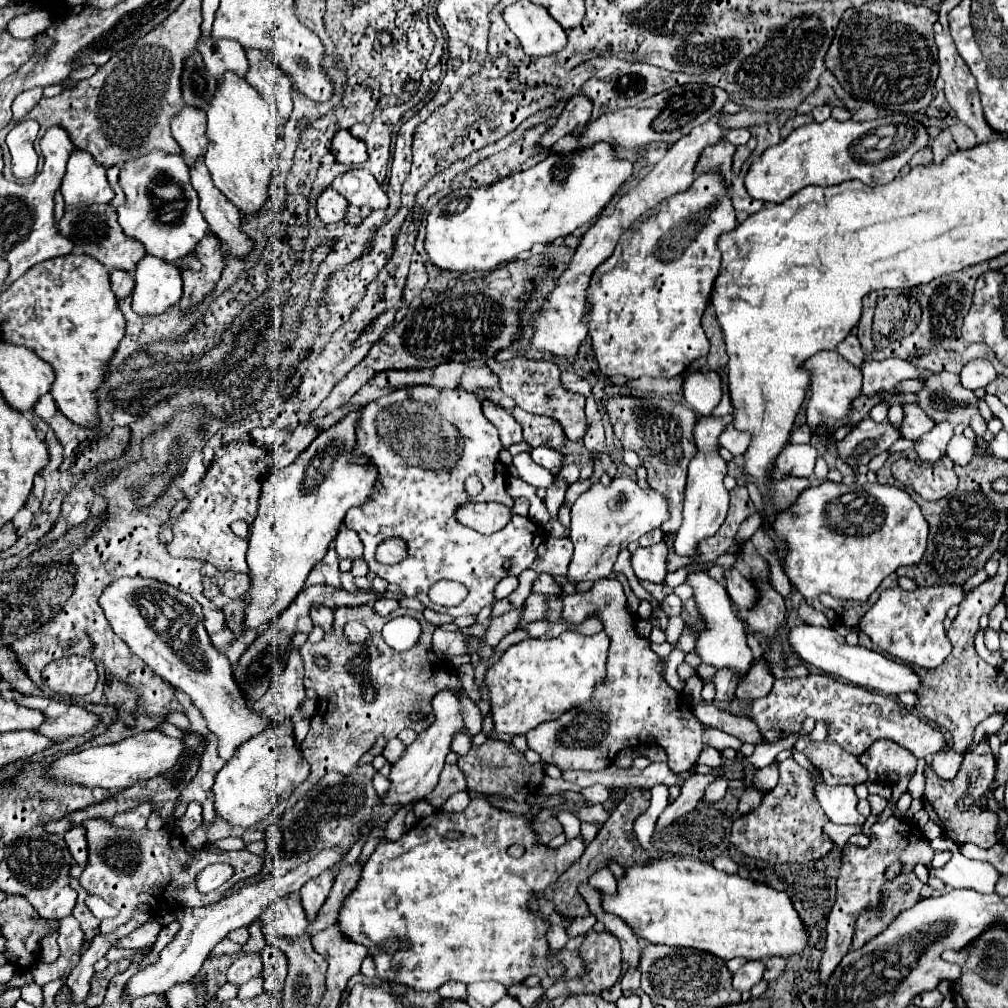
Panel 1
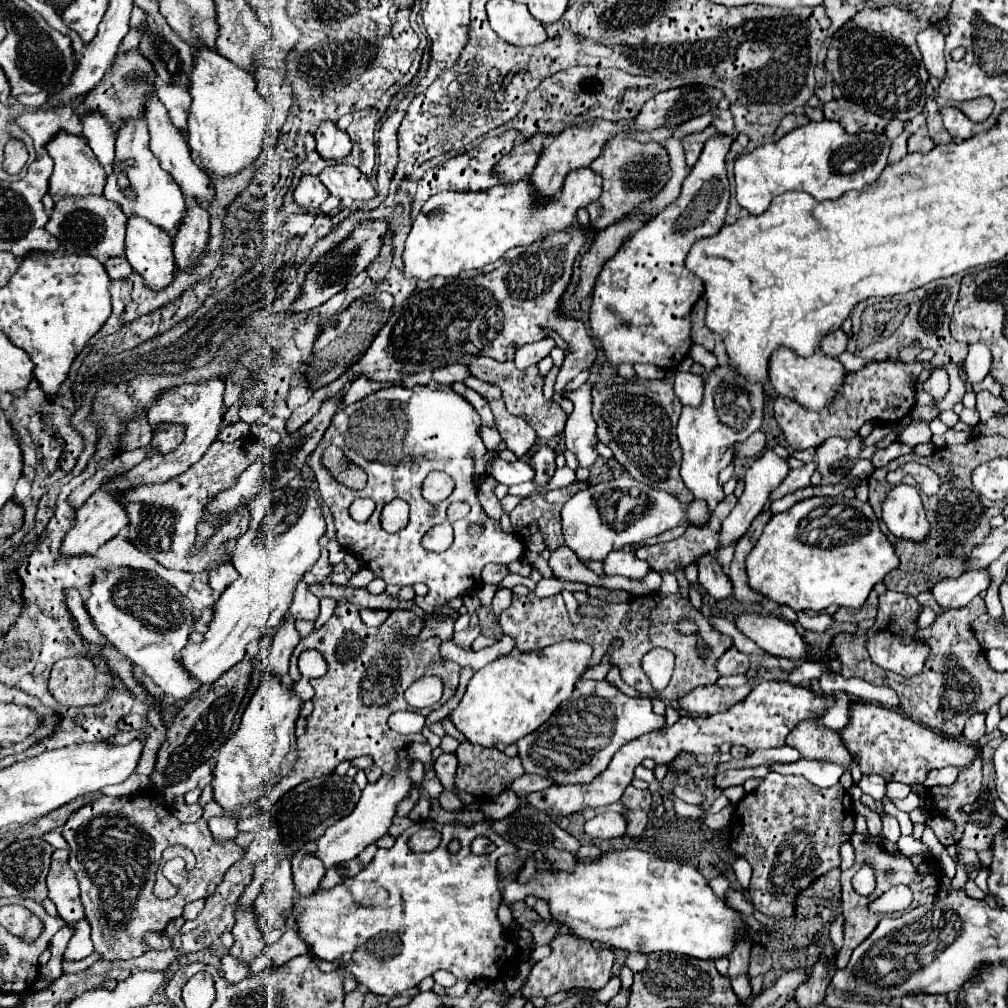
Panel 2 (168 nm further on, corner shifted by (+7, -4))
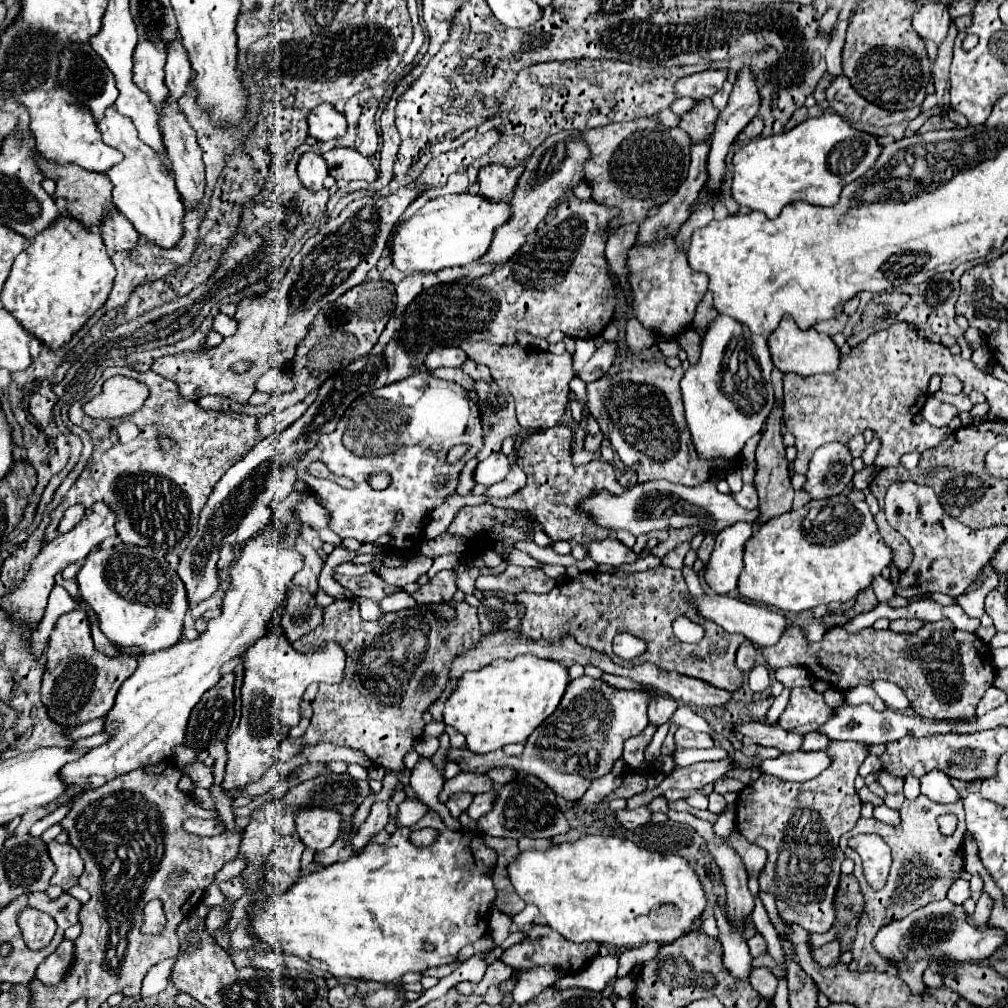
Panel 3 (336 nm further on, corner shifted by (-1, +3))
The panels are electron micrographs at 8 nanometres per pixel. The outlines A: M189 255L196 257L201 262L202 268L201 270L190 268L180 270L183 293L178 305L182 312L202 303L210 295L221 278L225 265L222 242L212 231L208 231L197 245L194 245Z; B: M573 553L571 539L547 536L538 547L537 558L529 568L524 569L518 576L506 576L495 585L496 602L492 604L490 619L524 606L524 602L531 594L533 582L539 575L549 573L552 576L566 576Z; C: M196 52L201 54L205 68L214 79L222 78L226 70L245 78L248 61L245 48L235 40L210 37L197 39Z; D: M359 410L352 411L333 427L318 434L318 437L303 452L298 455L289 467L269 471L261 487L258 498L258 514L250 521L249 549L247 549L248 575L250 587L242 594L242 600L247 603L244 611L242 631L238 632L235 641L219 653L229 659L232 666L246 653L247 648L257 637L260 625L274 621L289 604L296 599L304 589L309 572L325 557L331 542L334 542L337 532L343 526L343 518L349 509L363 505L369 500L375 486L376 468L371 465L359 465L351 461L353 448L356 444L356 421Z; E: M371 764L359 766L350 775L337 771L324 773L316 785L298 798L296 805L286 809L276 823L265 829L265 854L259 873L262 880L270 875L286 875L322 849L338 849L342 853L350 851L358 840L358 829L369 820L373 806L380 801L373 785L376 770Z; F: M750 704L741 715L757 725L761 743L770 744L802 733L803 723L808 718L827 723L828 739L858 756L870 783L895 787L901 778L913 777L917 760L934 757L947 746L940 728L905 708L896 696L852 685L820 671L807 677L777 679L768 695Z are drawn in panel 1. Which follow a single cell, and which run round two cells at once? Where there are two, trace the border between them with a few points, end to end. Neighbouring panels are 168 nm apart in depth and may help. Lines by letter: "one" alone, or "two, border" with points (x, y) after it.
A: one
B: two, border (518, 576), (518, 585), (509, 594), (496, 601)
C: one
D: one
E: one
F: two, border (858, 756), (862, 755), (875, 740), (888, 739), (906, 748), (917, 759)

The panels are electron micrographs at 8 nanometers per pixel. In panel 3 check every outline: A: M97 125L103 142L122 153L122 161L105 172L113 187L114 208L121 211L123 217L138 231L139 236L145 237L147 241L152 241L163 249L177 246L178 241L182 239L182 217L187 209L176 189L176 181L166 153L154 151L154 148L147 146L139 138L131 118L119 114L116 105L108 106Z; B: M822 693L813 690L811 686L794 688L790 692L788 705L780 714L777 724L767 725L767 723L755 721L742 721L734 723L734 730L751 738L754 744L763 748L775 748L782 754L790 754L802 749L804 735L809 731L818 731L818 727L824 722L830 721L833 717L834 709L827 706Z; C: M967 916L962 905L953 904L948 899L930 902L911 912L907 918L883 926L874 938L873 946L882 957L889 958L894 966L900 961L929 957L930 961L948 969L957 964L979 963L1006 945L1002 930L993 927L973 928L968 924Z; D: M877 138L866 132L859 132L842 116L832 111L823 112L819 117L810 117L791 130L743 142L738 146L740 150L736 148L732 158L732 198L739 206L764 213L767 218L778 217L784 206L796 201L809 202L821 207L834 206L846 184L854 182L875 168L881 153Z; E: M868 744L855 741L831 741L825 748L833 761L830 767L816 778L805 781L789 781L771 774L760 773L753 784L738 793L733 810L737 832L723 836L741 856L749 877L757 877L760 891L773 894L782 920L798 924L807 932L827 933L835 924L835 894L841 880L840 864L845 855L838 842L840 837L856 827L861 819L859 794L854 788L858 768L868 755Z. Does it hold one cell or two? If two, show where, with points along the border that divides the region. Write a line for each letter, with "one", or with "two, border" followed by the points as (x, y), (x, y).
A: one
B: two, border (776, 724), (784, 729), (803, 735)
C: one
D: one
E: two, border (737, 830), (751, 843), (759, 845), (766, 853), (766, 859), (757, 876)

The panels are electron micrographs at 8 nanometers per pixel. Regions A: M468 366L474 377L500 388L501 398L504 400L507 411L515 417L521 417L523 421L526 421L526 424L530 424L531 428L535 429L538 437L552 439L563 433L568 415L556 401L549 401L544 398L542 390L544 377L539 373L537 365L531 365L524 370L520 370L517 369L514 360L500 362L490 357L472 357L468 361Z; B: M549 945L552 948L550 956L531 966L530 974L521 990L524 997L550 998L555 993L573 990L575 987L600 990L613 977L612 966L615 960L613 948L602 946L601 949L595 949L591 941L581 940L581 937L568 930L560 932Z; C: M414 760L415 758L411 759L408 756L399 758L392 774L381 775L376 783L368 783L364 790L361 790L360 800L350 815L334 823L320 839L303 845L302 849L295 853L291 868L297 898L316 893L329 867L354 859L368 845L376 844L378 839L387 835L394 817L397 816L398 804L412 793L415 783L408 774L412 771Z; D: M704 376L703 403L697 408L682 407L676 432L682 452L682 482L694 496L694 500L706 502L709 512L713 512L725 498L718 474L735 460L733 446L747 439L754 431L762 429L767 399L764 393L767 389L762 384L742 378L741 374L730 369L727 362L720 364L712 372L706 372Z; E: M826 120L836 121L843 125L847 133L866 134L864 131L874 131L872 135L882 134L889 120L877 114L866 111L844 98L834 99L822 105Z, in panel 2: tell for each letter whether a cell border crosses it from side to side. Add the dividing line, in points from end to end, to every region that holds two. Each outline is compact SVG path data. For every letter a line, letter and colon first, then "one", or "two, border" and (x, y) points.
A: one
B: one
C: two, border (315, 842), (314, 853), (326, 869)
D: one
E: one

